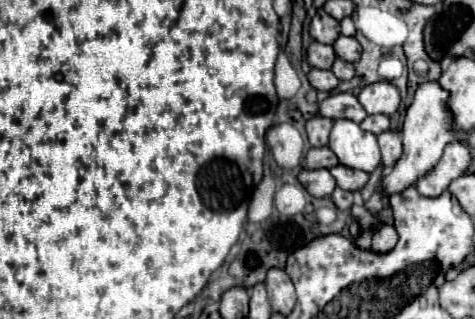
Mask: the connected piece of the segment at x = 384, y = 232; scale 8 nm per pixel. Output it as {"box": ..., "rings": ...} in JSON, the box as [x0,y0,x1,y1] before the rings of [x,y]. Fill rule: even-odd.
{"box":[371,224,397,252],"rings":[[[383,224],[377,232],[375,232],[375,236],[373,236],[373,244],[371,244],[371,250],[373,252],[389,252],[395,244],[397,244],[397,232],[395,232],[395,228],[393,226],[389,226],[389,224]]]}

